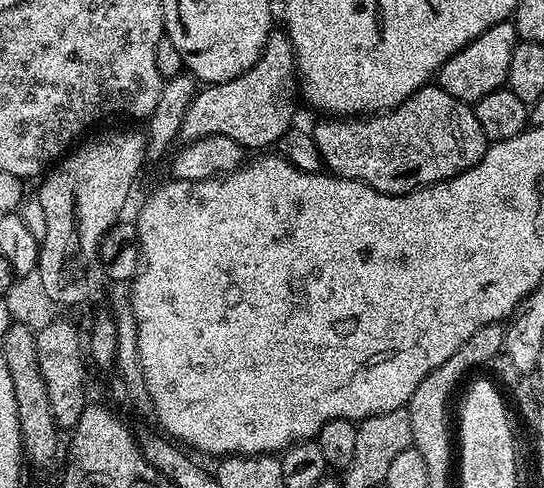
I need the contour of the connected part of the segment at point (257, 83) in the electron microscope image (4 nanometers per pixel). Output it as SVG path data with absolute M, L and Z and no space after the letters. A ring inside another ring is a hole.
M270 31L261 57L239 78L222 84L202 87L183 114L179 133L182 141L198 140L211 134L227 134L246 150L265 150L276 145L287 129L294 127L293 115L299 104L299 77L297 60L293 57L293 43L284 31Z

